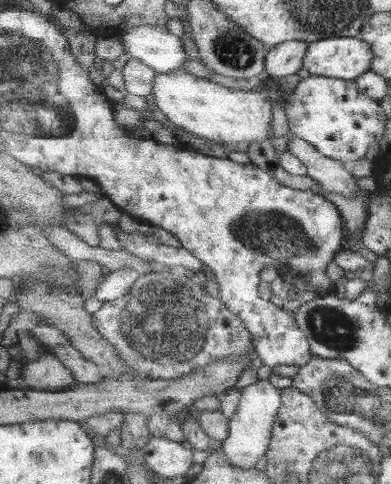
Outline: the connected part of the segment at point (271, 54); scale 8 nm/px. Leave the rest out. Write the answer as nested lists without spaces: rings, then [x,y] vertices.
[[[291,40],[269,48],[266,60],[267,72],[279,79],[298,75],[299,70],[305,68],[309,48],[309,43],[299,40]]]

